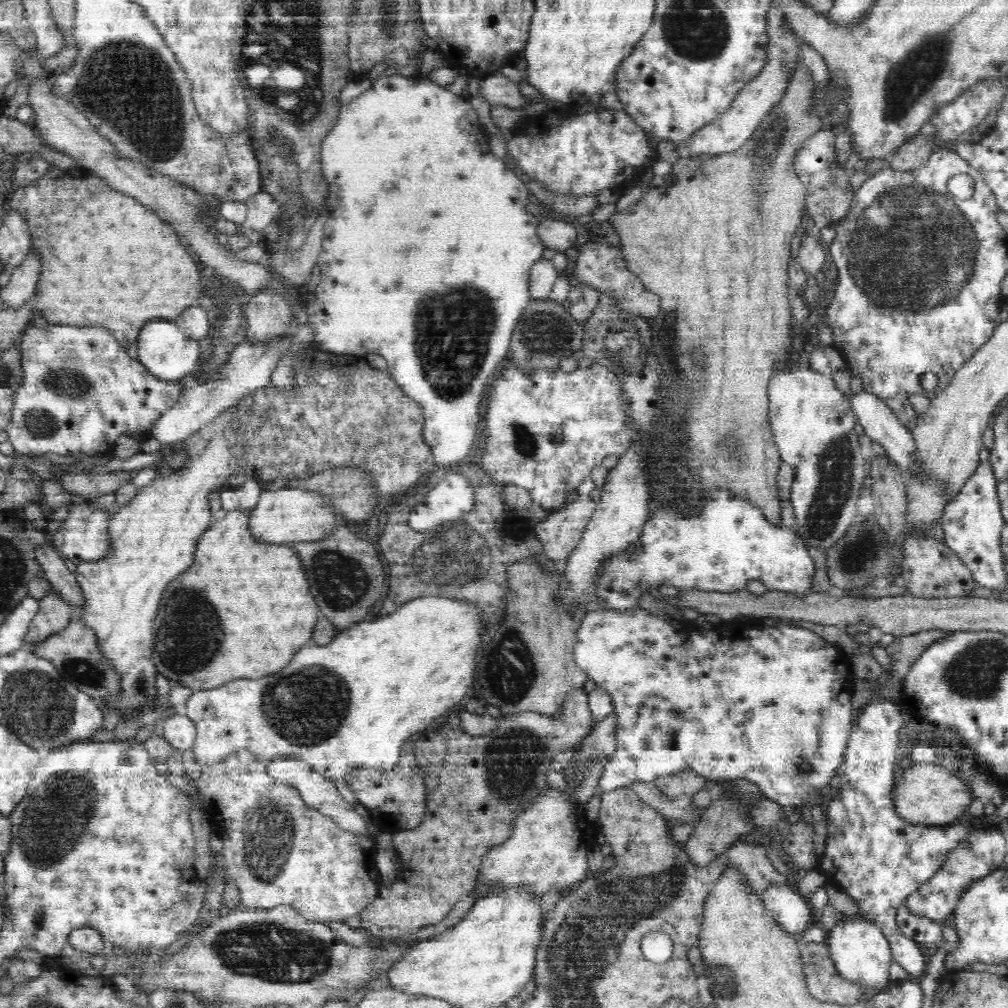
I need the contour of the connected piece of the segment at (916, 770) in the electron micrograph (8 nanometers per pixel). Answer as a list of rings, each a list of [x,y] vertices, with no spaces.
[[[934,763],[914,764],[904,770],[904,780],[893,792],[892,804],[896,813],[912,824],[942,825],[956,822],[972,804],[972,791],[964,779],[954,776],[943,765]]]

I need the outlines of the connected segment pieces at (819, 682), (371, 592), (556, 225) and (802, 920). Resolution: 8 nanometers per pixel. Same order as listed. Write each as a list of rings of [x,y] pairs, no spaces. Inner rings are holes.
[[[593,610],[588,612],[586,618],[582,620],[582,626],[580,626],[577,632],[577,640],[574,649],[574,660],[584,672],[587,673],[587,678],[595,682],[597,688],[601,688],[604,692],[607,692],[614,703],[614,711],[618,717],[618,730],[615,732],[615,737],[617,740],[617,747],[613,755],[611,755],[605,763],[605,769],[599,779],[598,792],[611,791],[618,788],[629,787],[634,784],[634,782],[655,782],[660,776],[670,776],[672,773],[680,772],[681,770],[692,769],[694,772],[699,773],[707,780],[713,781],[725,781],[726,779],[732,780],[736,778],[745,778],[746,780],[755,781],[762,789],[763,796],[767,799],[773,800],[781,805],[786,811],[799,810],[802,805],[809,805],[813,809],[816,806],[820,806],[821,802],[825,799],[820,793],[820,788],[834,783],[838,779],[838,770],[840,769],[841,761],[844,760],[844,752],[846,752],[846,747],[848,744],[851,724],[853,723],[853,709],[852,709],[852,689],[854,687],[854,676],[852,674],[852,667],[850,666],[850,657],[845,655],[840,648],[836,647],[836,644],[828,643],[828,640],[824,640],[824,636],[820,636],[820,632],[816,632],[816,628],[808,628],[808,624],[776,624],[776,627],[753,627],[750,628],[746,626],[741,629],[739,634],[735,636],[719,636],[717,630],[711,630],[706,634],[699,634],[698,630],[690,632],[688,627],[681,628],[680,632],[660,617],[652,616],[648,612],[639,613],[617,613],[614,611],[598,611]]]
[[[346,526],[335,529],[322,540],[294,542],[292,547],[307,570],[308,584],[312,584],[312,596],[320,604],[321,617],[334,622],[338,630],[351,627],[352,622],[364,621],[368,610],[380,600],[380,594],[387,593],[388,572],[382,568],[376,548],[366,540],[358,540]]]
[[[544,218],[539,225],[540,241],[545,248],[552,248],[555,251],[572,251],[572,246],[577,241],[577,233],[570,221]]]
[[[790,882],[768,887],[761,898],[775,921],[798,938],[815,920],[808,899],[800,895]]]

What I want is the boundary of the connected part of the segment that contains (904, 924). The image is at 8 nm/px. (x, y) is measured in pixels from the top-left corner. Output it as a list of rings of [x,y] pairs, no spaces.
[[[903,906],[896,911],[896,920],[903,935],[915,940],[921,947],[945,946],[942,932],[943,922],[916,916],[909,908]]]

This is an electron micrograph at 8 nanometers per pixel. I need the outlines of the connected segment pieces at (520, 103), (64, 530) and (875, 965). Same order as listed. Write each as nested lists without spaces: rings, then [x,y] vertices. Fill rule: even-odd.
[[[499,72],[483,78],[479,82],[480,96],[491,106],[506,106],[508,108],[524,108],[530,104],[530,98],[524,97],[518,85],[502,76]]]
[[[88,506],[72,508],[70,518],[56,528],[50,544],[77,565],[104,560],[112,552],[110,514]]]
[[[859,918],[842,919],[826,933],[829,955],[840,976],[876,992],[888,990],[894,984],[889,979],[889,968],[894,962],[890,943],[876,924]]]

